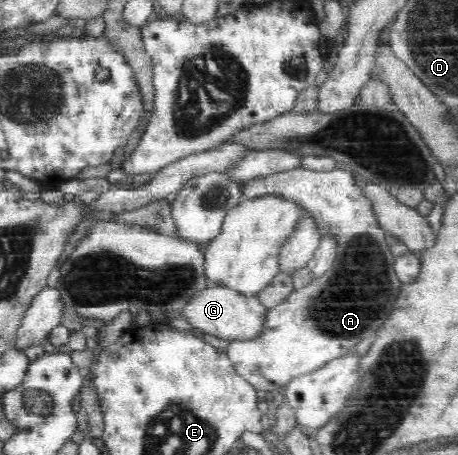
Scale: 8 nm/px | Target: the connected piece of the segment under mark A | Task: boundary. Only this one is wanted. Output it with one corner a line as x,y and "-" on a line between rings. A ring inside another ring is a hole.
339,166
333,171
311,171
299,167
267,178
251,179
241,190
242,199
281,195
293,200
316,219
321,234
330,235
337,242
336,258
331,269
314,278
315,281
311,280
304,288
295,288
281,303
269,308
263,333
251,340
230,341
225,350
239,376
243,376
257,391
271,393
286,387
295,377
320,369
325,363
351,353
351,349
363,339
370,340
389,317
402,283
394,270
395,257
389,249
387,233
376,218
375,204
365,195
362,182
348,168

